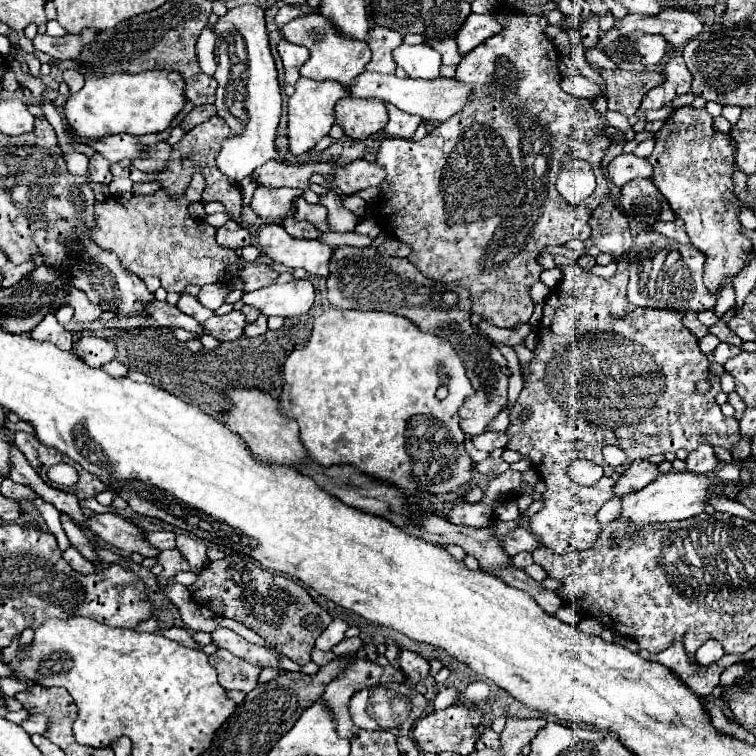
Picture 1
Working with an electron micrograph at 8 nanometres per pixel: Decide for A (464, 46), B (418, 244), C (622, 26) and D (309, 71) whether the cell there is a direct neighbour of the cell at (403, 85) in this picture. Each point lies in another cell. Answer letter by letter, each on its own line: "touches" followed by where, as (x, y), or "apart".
A: apart
B: touches (465, 103)
C: apart
D: touches (356, 78)

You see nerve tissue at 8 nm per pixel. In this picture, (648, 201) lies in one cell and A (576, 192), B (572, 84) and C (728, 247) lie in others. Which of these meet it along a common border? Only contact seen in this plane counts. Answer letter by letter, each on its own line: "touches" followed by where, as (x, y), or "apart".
A: apart
B: apart
C: touches (664, 197)

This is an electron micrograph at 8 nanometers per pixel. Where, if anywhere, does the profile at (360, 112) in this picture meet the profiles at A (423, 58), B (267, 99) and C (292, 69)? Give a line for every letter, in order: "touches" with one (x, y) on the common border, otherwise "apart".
A: apart
B: apart
C: apart

